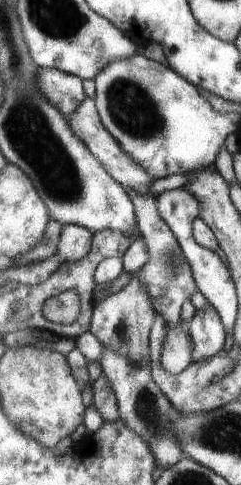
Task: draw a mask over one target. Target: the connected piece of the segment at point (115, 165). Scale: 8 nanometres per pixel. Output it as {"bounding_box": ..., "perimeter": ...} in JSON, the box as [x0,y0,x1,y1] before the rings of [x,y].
{"bounding_box":[66,96,154,192],"perimeter":[[[86,96],[80,107],[73,114],[66,116],[66,119],[70,121],[70,125],[72,125],[72,129],[76,131],[78,137],[84,140],[84,143],[88,145],[88,149],[108,169],[109,174],[118,183],[121,183],[124,188],[132,188],[139,192],[148,192],[148,186],[154,181],[153,177],[140,164],[136,163],[129,153],[124,151],[124,148],[117,142],[117,139],[106,129],[97,110],[94,98]]]}

